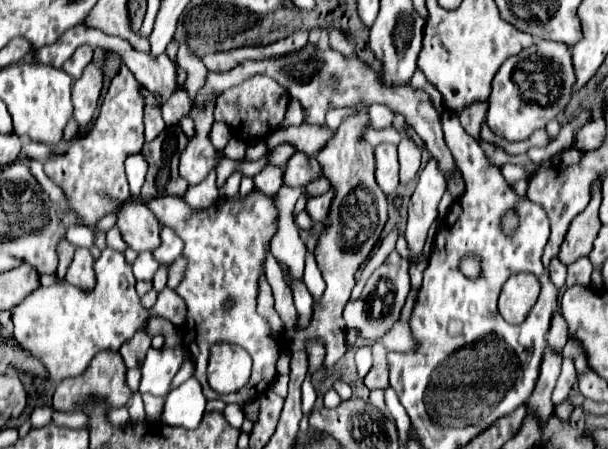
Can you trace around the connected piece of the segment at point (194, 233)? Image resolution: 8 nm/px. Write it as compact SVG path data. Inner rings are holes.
M254 190L246 198L236 196L230 200L220 200L220 204L214 204L204 210L192 208L180 196L158 196L148 200L146 204L158 216L158 220L164 226L170 226L184 242L182 258L186 260L186 270L176 292L182 296L182 300L188 306L182 344L194 356L196 362L194 376L200 380L206 398L208 400L216 398L206 380L210 348L218 342L238 344L248 354L252 354L254 360L252 376L248 384L242 386L238 392L226 394L222 398L230 404L250 402L254 396L266 392L270 382L276 378L276 360L284 348L284 342L276 340L270 334L270 326L256 312L258 276L260 268L266 262L266 250L270 238L276 232L278 210L274 208L274 200L264 196L260 190ZM226 298L234 300L234 306L230 310L222 308Z

